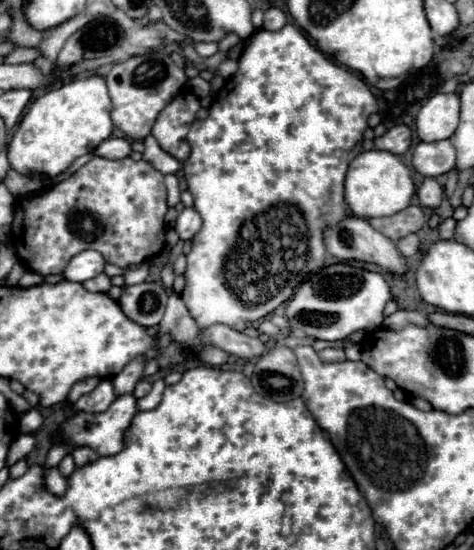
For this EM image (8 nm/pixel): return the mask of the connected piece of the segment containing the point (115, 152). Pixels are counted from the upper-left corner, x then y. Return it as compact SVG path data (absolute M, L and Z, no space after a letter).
M105 139L95 147L93 153L105 159L123 159L131 155L131 145L127 139Z

